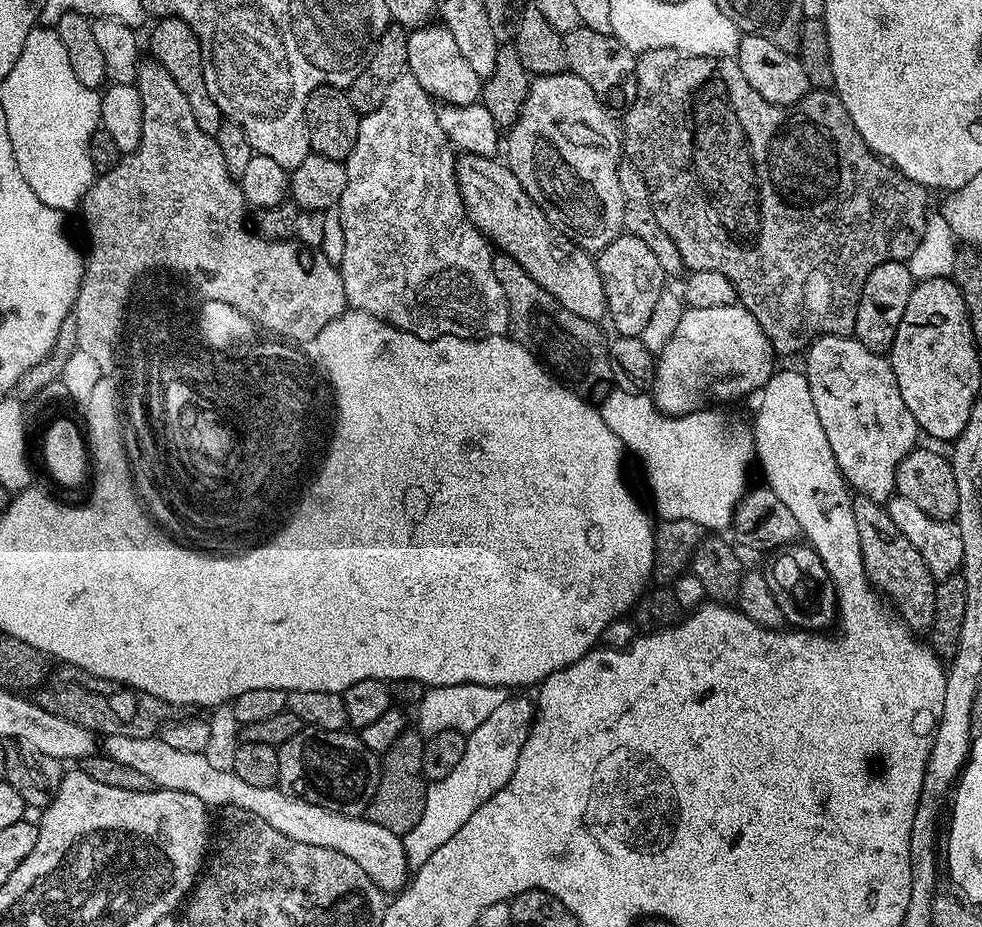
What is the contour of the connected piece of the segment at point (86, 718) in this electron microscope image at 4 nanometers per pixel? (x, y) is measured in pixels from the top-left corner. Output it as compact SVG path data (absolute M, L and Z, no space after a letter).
M71 666L57 668L60 669L57 672L55 669L51 673L50 683L39 689L40 707L50 710L50 714L58 714L58 718L78 722L83 728L88 728L101 737L150 738L157 735L160 729L169 723L173 715L171 714L174 712L173 705L145 692L137 692L135 688L130 688L127 684L120 684L117 680L98 678L81 668Z

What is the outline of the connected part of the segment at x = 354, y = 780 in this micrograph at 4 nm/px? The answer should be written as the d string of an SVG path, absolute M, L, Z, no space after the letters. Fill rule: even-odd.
M301 727L300 732L294 734L294 738L290 738L290 742L279 745L278 787L287 796L305 800L314 806L322 806L338 814L363 817L370 806L370 798L374 798L374 790L378 790L381 763L381 757L369 750L355 731L331 732Z

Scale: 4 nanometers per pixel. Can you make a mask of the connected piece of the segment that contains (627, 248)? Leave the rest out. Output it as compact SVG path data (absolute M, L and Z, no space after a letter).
M622 234L600 251L595 261L606 294L607 319L612 320L616 327L615 335L620 338L638 338L642 330L646 330L646 322L650 322L650 314L666 290L666 274L662 266L658 266L658 258L654 258L650 246L646 246L642 238Z

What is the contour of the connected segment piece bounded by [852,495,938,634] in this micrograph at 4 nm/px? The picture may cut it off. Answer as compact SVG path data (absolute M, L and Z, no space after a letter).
M857 495L852 509L858 522L858 542L862 546L862 562L868 580L913 633L927 633L934 622L934 594L938 582L930 574L926 562L922 562L922 554L918 554L906 534L894 526L887 507Z

